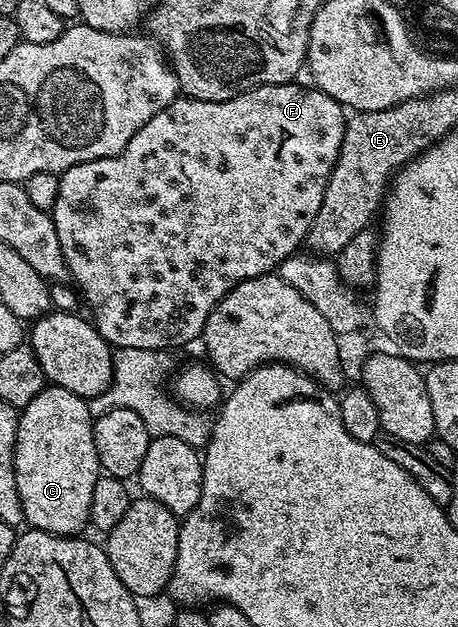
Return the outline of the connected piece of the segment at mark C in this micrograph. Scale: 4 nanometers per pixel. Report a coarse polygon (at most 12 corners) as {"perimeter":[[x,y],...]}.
{"perimeter":[[61,387],[22,408],[24,523],[89,526],[102,474],[87,402]]}

